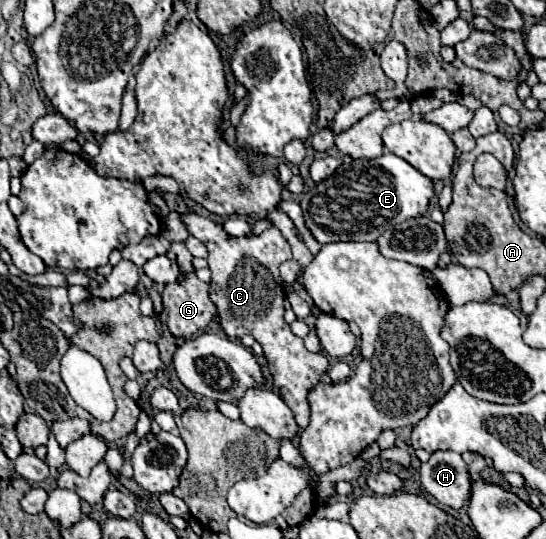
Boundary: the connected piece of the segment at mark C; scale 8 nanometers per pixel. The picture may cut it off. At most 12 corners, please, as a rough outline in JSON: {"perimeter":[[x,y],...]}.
{"perimeter":[[182,216],[208,248],[210,302],[226,336],[260,342],[300,428],[328,370],[284,322],[278,228],[230,238]]}

